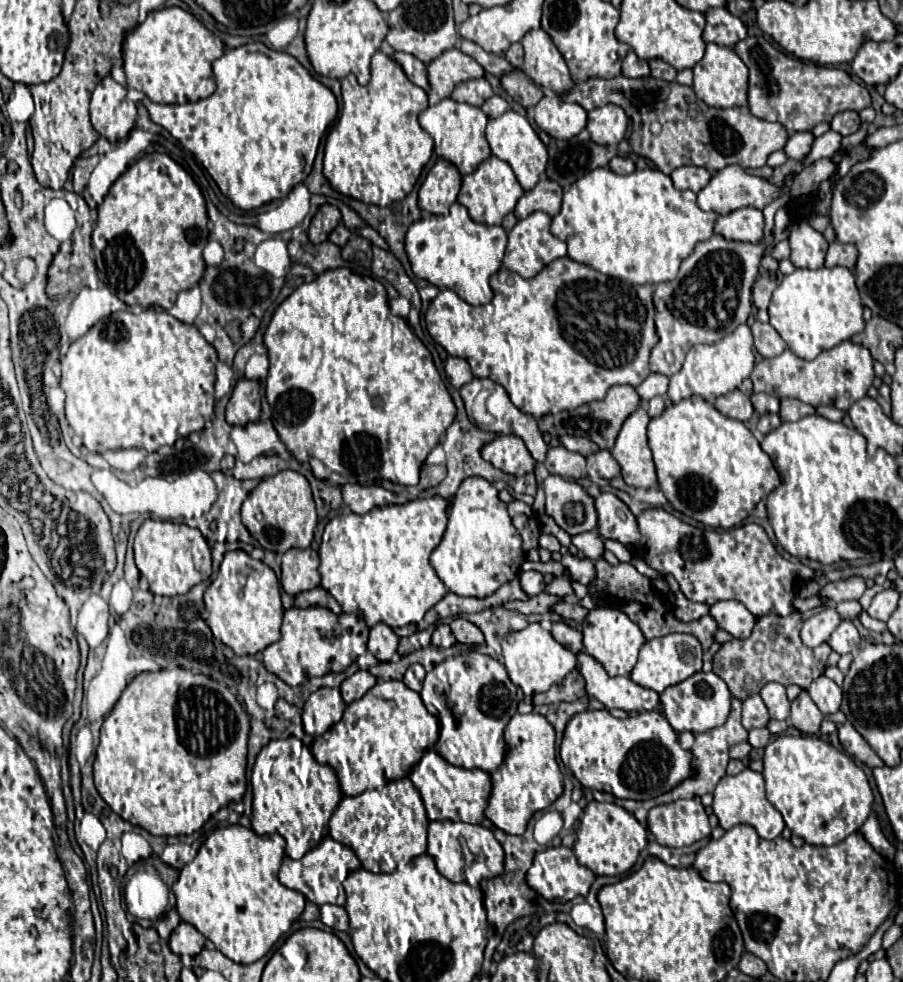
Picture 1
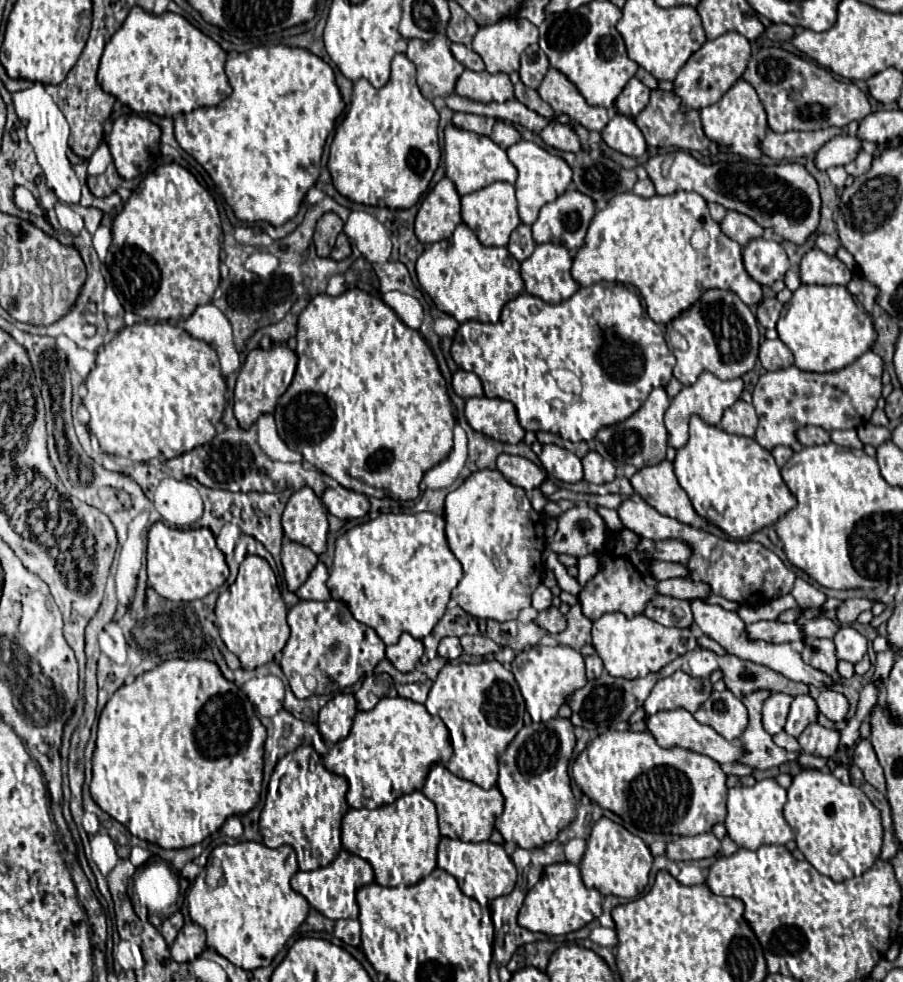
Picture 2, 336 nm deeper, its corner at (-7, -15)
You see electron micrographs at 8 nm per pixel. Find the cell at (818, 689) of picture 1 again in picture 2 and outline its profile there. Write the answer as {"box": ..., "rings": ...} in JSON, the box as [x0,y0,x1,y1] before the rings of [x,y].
{"box":[815,689,849,723],"rings":[[[823,689],[819,693],[819,697],[815,699],[819,711],[833,723],[841,723],[845,721],[845,715],[849,711],[849,701],[843,693],[835,691],[835,689]]]}

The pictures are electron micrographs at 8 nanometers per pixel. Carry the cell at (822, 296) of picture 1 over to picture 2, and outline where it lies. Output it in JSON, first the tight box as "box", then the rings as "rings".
{"box":[777,285,877,371],"rings":[[[801,285],[777,321],[779,339],[793,351],[801,371],[839,371],[871,349],[877,333],[869,315],[857,307],[851,293],[839,285]]]}

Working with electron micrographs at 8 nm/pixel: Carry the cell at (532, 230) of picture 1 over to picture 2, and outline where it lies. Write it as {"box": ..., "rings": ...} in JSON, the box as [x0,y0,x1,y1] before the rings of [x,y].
{"box":[521,243,579,303],"rings":[[[557,243],[537,245],[533,255],[521,261],[521,277],[527,293],[541,297],[545,303],[569,299],[579,285],[571,277],[571,253]]]}

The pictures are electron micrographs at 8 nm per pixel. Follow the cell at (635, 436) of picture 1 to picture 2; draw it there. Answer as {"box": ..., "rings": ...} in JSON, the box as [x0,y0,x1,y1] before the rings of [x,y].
{"box":[629,459,703,529],"rings":[[[663,459],[653,467],[643,467],[629,481],[635,493],[645,499],[651,507],[655,507],[661,515],[673,517],[697,529],[703,525],[703,519],[695,513],[687,493],[677,483],[671,461]]]}

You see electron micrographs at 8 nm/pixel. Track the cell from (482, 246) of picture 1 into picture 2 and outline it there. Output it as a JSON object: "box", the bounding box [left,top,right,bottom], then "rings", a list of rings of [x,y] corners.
{"box":[415,223,523,323],"rings":[[[459,223],[449,239],[427,245],[417,259],[415,271],[419,285],[433,299],[437,309],[455,317],[459,323],[471,319],[497,323],[503,305],[523,291],[519,261],[509,255],[509,249],[481,245],[477,235],[465,223]]]}

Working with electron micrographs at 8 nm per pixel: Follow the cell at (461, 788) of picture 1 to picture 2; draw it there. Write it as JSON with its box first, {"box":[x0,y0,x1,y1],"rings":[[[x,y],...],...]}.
{"box":[423,765,503,841],"rings":[[[433,765],[423,785],[423,795],[431,799],[439,813],[439,829],[443,837],[461,841],[489,841],[495,819],[503,813],[503,795],[497,787],[481,789],[461,777],[449,773],[443,765]]]}

